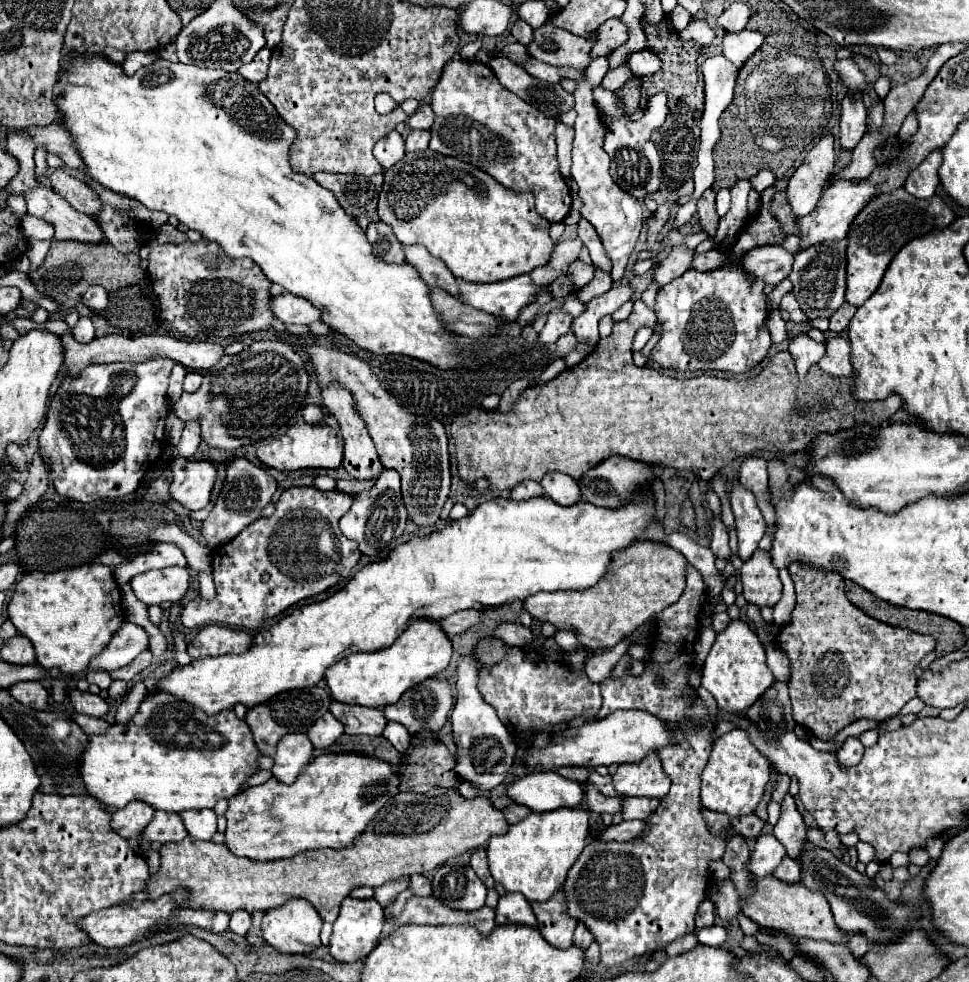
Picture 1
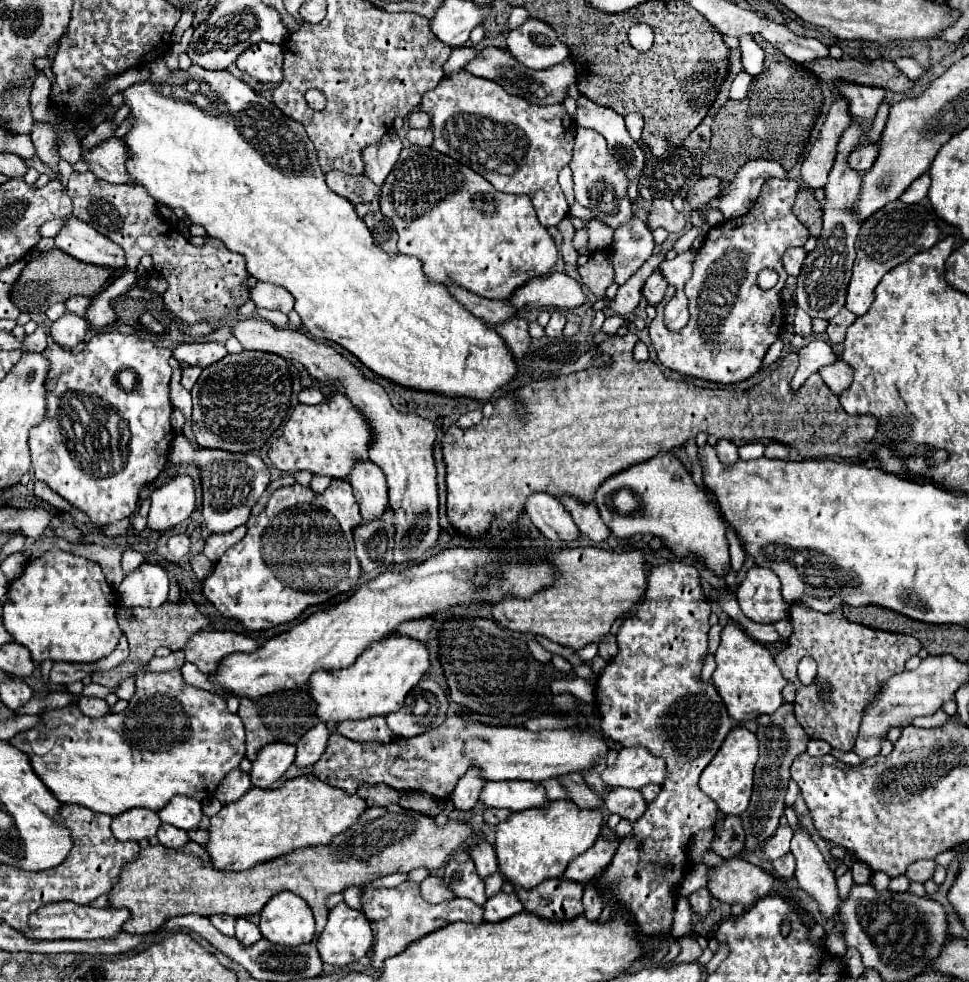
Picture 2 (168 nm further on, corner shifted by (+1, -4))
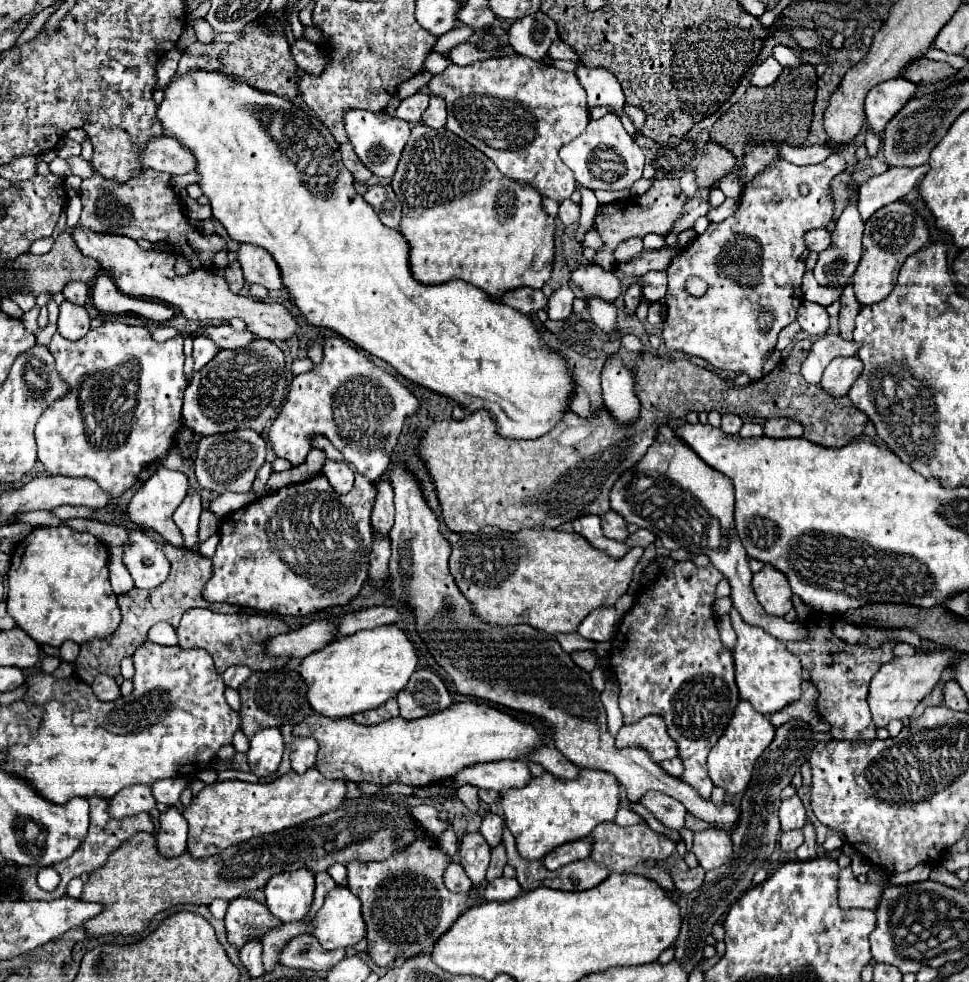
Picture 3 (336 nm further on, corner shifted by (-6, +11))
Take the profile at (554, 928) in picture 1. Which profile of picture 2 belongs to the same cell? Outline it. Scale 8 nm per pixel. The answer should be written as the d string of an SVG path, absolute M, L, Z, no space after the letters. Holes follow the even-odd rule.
M546 879L530 891L522 887L514 887L514 891L522 901L524 909L540 917L564 919L564 917L576 917L584 911L582 907L584 885L576 881Z

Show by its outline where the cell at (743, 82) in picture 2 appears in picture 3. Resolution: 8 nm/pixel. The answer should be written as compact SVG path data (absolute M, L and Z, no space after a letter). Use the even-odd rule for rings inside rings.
M767 58L763 60L757 70L753 72L753 78L751 78L751 84L753 86L769 86L777 80L777 76L781 74L781 64L775 60L775 58Z

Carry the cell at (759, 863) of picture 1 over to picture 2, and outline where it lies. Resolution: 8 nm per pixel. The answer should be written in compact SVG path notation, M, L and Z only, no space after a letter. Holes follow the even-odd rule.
M780 825L780 827L776 829L774 837L770 837L770 839L766 841L766 845L764 845L764 855L766 855L770 861L778 859L780 855L786 855L786 853L790 851L792 835L794 835L794 831L792 831L790 825Z

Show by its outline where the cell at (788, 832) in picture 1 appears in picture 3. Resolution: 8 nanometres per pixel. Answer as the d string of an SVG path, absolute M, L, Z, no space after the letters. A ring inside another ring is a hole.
M843 868L839 872L839 880L837 880L839 908L845 908L845 910L851 910L851 908L875 910L877 898L881 896L881 888L885 888L885 884L881 884L881 886L859 884L857 878L853 876L851 868Z

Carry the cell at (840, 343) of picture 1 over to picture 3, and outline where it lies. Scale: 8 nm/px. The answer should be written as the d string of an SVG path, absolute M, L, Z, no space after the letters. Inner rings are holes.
M857 356L835 358L823 372L821 388L831 396L845 396L861 372L863 364Z

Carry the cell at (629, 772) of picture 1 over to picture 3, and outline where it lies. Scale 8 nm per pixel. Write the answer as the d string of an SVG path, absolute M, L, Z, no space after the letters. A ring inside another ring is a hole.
M645 716L635 724L629 724L629 726L625 724L617 734L615 746L617 750L629 748L629 746L643 748L657 764L677 756L677 744L667 734L667 728L661 716Z

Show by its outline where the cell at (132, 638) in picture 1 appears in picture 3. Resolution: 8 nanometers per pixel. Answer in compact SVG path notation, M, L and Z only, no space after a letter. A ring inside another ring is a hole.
M65 642L59 648L59 658L65 662L75 662L77 656L79 656L79 644L75 644L75 642Z

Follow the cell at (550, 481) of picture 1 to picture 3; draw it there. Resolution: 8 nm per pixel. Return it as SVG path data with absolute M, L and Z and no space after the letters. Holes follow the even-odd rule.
M609 510L607 514L599 516L601 518L601 530L607 538L611 540L617 540L617 542L623 542L629 534L627 534L627 522L623 520L621 514Z

